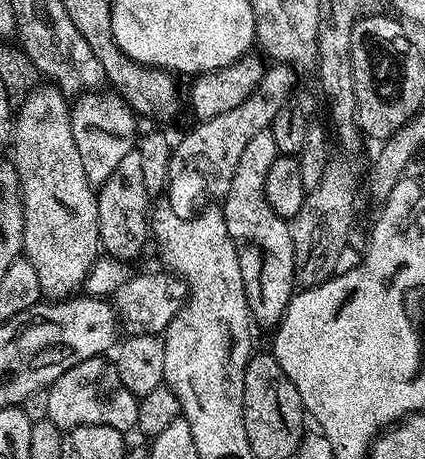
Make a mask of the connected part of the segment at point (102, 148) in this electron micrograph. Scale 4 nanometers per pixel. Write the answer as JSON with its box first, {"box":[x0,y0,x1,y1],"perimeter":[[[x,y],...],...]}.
{"box":[69,90,139,186],"perimeter":[[[98,90],[80,97],[72,105],[69,117],[71,118],[71,134],[75,134],[75,146],[79,146],[79,159],[83,162],[83,170],[87,173],[90,182],[95,186],[100,186],[107,182],[107,178],[111,178],[115,166],[119,166],[119,162],[123,162],[123,158],[127,158],[127,154],[134,151],[139,139],[138,117],[120,95],[109,90]]]}

